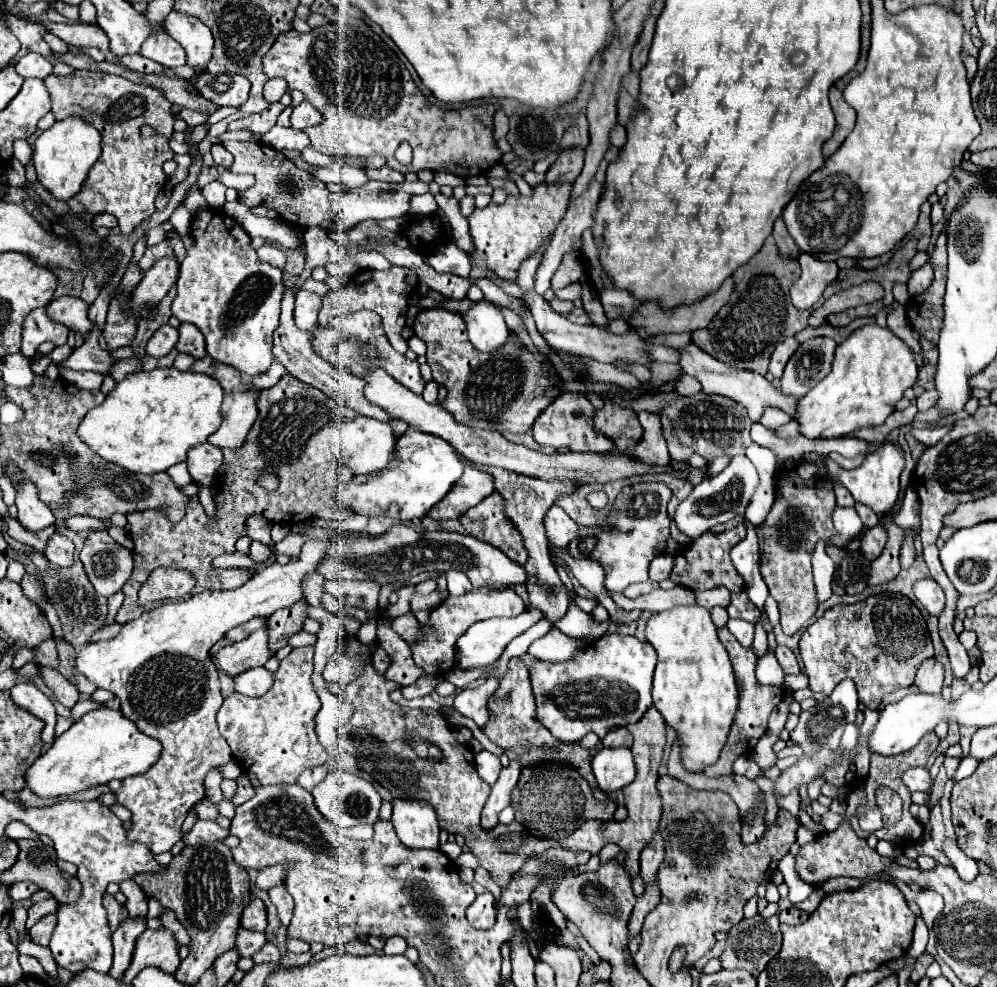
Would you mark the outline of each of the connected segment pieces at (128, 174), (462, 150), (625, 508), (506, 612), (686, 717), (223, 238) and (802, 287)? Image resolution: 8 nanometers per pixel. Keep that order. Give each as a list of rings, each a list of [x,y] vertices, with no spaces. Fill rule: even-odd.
[[[75,70],[69,76],[49,74],[45,78],[51,94],[55,118],[67,118],[71,114],[83,116],[103,134],[103,152],[95,166],[89,170],[81,194],[73,196],[71,208],[75,214],[101,214],[109,212],[119,220],[121,234],[131,234],[133,228],[155,212],[155,198],[163,190],[167,174],[161,164],[173,158],[167,138],[173,134],[175,116],[171,114],[169,100],[151,86],[139,86],[123,76]],[[143,124],[153,126],[159,136],[145,140],[139,134]]]
[[[355,20],[355,24],[349,26],[337,26],[329,22],[307,34],[289,30],[281,34],[271,46],[271,50],[263,56],[263,70],[269,78],[285,78],[289,90],[301,90],[305,94],[305,100],[311,102],[315,108],[319,108],[321,116],[325,118],[323,120],[325,126],[329,128],[329,132],[337,142],[339,148],[337,152],[347,154],[349,158],[363,160],[371,154],[383,154],[387,166],[399,170],[401,174],[433,170],[433,172],[451,172],[461,178],[485,174],[501,160],[501,152],[497,150],[495,140],[491,136],[493,132],[491,120],[497,106],[483,104],[477,108],[451,110],[449,120],[447,110],[429,104],[429,100],[423,94],[421,96],[417,94],[417,86],[405,64],[363,20]],[[401,142],[409,142],[409,146],[413,148],[413,162],[409,166],[401,166],[395,160],[395,150]]]
[[[663,482],[629,486],[619,494],[619,498],[615,502],[615,510],[609,516],[609,526],[613,530],[599,536],[599,544],[595,546],[595,550],[591,554],[591,558],[599,560],[605,568],[605,574],[607,574],[605,588],[609,592],[623,592],[629,584],[645,582],[649,578],[649,562],[663,552],[665,540],[669,536],[669,522],[671,522],[671,518],[667,516],[669,500],[671,500],[671,490]],[[637,494],[645,496],[647,502],[651,498],[651,504],[649,504],[651,508],[649,508],[649,514],[645,518],[637,518],[631,512],[631,504],[633,504]]]
[[[473,588],[469,594],[461,598],[449,596],[437,610],[431,612],[431,624],[435,630],[431,632],[431,628],[423,626],[427,636],[423,642],[413,646],[413,658],[417,666],[425,670],[425,674],[447,674],[455,666],[455,642],[471,624],[493,618],[493,616],[513,618],[523,610],[525,610],[525,602],[521,608],[521,598],[511,588],[509,590],[507,588]]]
[[[699,604],[653,614],[645,626],[645,640],[659,656],[653,678],[653,706],[677,730],[685,768],[703,772],[705,766],[717,762],[739,702],[727,650],[717,636],[709,610]]]
[[[207,208],[197,214],[191,236],[195,244],[179,266],[173,316],[195,324],[203,332],[207,354],[213,360],[235,366],[247,378],[267,372],[273,364],[271,346],[281,314],[283,272],[257,260],[249,234],[223,210]]]
[[[807,252],[799,254],[799,264],[801,264],[801,278],[791,286],[791,300],[797,310],[809,310],[813,308],[819,298],[823,296],[825,288],[837,278],[837,264],[835,262],[825,262],[815,256],[809,256]]]

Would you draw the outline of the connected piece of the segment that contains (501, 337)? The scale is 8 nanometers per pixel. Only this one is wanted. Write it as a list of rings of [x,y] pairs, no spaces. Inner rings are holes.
[[[489,300],[477,302],[463,314],[463,320],[467,324],[469,340],[479,352],[495,352],[509,338],[509,328],[501,312]]]

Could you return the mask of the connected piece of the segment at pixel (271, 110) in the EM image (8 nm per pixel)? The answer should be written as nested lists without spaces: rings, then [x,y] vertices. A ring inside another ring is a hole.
[[[281,102],[269,104],[269,106],[267,106],[263,112],[259,112],[259,114],[251,114],[251,116],[245,116],[245,118],[232,121],[229,126],[227,126],[227,130],[229,130],[229,132],[249,130],[249,132],[255,132],[255,134],[267,134],[267,132],[275,126],[275,122],[277,122],[277,118],[279,118],[279,114],[281,114],[283,110],[285,110],[285,106],[283,106]]]

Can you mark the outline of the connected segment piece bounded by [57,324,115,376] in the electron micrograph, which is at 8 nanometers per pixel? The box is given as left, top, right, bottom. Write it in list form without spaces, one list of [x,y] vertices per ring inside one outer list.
[[[93,324],[89,336],[85,338],[85,344],[81,344],[79,348],[73,350],[73,354],[57,364],[57,368],[61,370],[93,370],[93,372],[101,372],[101,374],[109,374],[109,366],[115,362],[109,352],[99,348],[99,336],[101,336],[101,328],[97,324]]]

